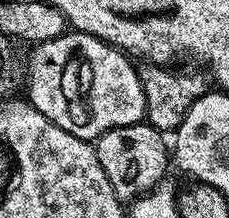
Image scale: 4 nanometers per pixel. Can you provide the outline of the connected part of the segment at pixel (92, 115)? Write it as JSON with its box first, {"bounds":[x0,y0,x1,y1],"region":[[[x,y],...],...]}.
{"bounds":[27,32,146,140],"region":[[[65,32],[54,40],[32,46],[30,52],[32,55],[28,58],[27,101],[58,128],[79,138],[97,140],[111,129],[145,121],[146,96],[142,92],[140,71],[129,55],[109,42],[103,42],[89,34]]]}

